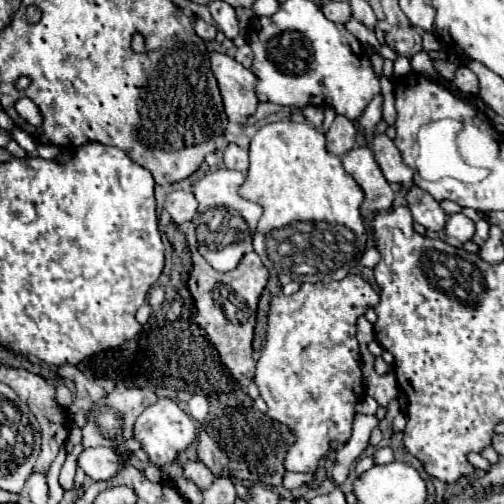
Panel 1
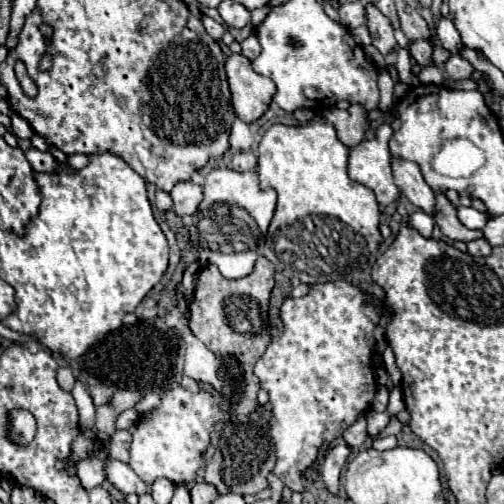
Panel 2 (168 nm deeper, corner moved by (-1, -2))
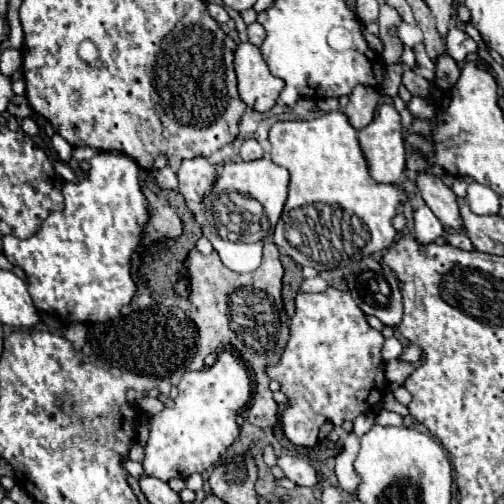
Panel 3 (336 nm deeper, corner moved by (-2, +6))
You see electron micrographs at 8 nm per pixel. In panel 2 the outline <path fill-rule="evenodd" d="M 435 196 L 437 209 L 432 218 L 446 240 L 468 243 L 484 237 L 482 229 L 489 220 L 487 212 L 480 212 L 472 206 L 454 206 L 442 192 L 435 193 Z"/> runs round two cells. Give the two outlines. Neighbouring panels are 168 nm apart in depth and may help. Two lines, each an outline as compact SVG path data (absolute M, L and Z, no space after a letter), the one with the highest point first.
M437 192L437 209L434 211L432 218L438 226L438 232L444 234L448 241L462 241L464 243L472 240L479 240L484 237L482 230L472 230L466 228L457 215L457 206L454 206L445 193Z
M459 206L457 207L457 215L460 222L472 230L482 230L485 228L489 220L487 212L480 212L472 206Z

